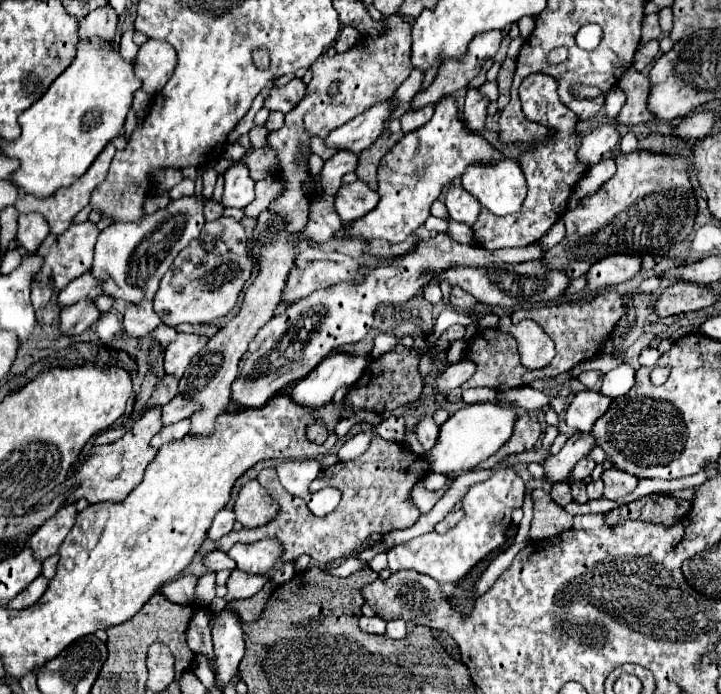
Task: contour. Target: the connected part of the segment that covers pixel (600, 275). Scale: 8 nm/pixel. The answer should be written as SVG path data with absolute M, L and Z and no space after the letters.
M610 255L610 259L602 259L602 263L594 263L594 267L590 267L586 273L586 289L598 293L604 287L614 287L632 279L638 271L640 259L634 259L632 255Z

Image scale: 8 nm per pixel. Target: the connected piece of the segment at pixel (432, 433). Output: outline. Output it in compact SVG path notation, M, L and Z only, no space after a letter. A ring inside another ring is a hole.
M422 415L414 427L414 433L416 433L420 445L424 447L424 451L430 451L430 445L434 445L434 439L438 435L438 425L434 423L432 417Z

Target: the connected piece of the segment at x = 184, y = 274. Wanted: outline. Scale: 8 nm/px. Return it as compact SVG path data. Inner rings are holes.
M220 217L202 227L202 233L186 251L178 253L170 271L162 277L160 289L154 295L154 311L168 327L182 323L202 325L226 317L252 273L252 255L248 253L248 237L242 225L232 217Z

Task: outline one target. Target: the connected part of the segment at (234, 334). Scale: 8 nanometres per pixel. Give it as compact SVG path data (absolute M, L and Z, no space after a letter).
M264 209L264 211L256 217L254 233L260 233L260 239L252 245L252 249L256 249L258 255L264 255L264 257L258 257L258 261L256 261L256 263L258 263L258 275L256 275L256 279L254 279L252 285L244 291L244 299L242 299L242 305L240 305L240 309L238 309L238 313L236 313L236 315L208 341L208 345L188 363L188 367L186 367L186 371L184 371L184 377L180 379L180 395L186 397L186 399L192 399L194 403L200 403L200 409L198 409L194 415L188 417L188 419L190 419L190 425L192 425L192 429L190 429L192 435L206 435L206 437L212 435L212 431L214 431L214 427L216 427L216 419L218 419L222 413L226 413L226 409L228 409L228 405L230 405L230 385L232 385L232 381L236 379L238 363L240 363L242 355L246 353L250 341L256 337L258 329L260 329L266 321L270 321L270 317L274 315L274 309L278 307L278 303L280 303L280 299L282 299L282 291L284 291L284 287L286 287L286 277L288 277L290 269L294 267L294 259L296 259L296 247L294 247L294 243L296 243L296 241L308 241L308 243L312 243L312 241L306 239L304 235L288 233L288 231L286 231L286 221L284 221L282 217L278 217L278 215L274 215L274 211L270 211L270 209Z

